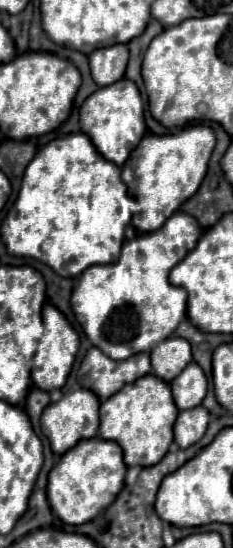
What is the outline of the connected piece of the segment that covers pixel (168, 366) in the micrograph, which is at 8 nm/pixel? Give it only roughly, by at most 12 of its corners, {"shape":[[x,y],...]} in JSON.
{"shape":[[169,337],[151,351],[153,373],[173,381],[191,363],[191,345]]}

